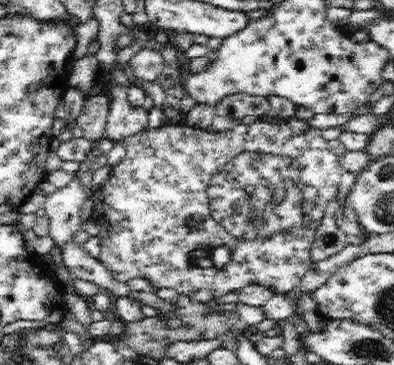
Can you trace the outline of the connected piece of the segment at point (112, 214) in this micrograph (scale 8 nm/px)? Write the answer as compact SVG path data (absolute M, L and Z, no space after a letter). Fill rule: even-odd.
M256 121L248 125L238 125L230 132L218 134L209 133L206 130L197 129L187 125L175 125L162 128L149 127L146 131L126 137L122 141L126 146L124 159L113 167L110 179L96 191L92 191L90 198L93 201L92 218L100 227L101 253L97 258L109 269L111 277L115 281L126 283L136 277L148 279L150 285L158 289L175 289L179 294L189 296L192 300L206 303L215 301L226 293L236 292L248 285L263 285L269 287L276 294L285 294L294 289L299 289L298 284L308 271L313 261L311 258L311 246L315 239L315 233L324 217L324 211L328 202L338 193L341 177L346 170L340 166L339 157L347 150L338 139L326 141L321 136L320 129L311 128L303 135L295 135L288 123L270 124L268 121ZM205 246L226 247L231 250L230 261L221 268L201 268L189 263L189 253L197 248Z

